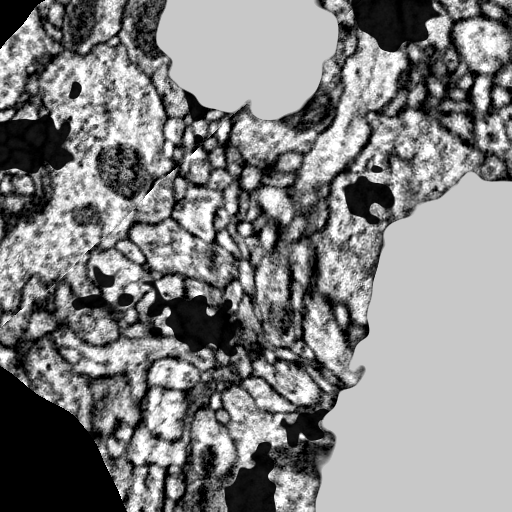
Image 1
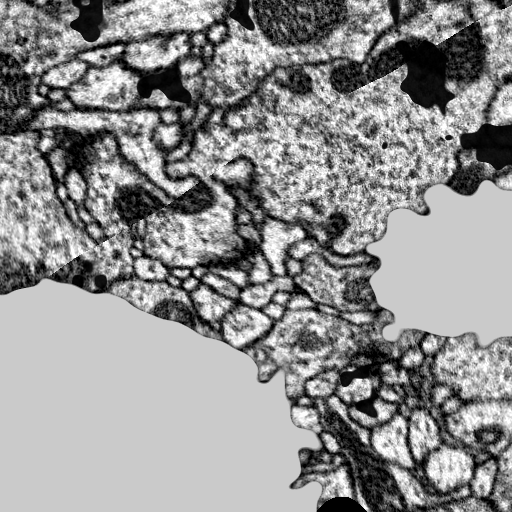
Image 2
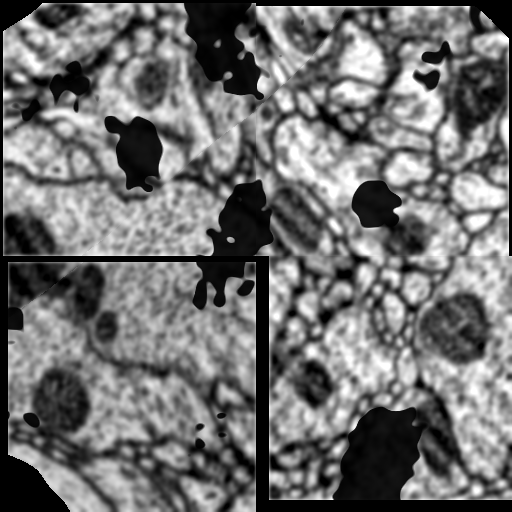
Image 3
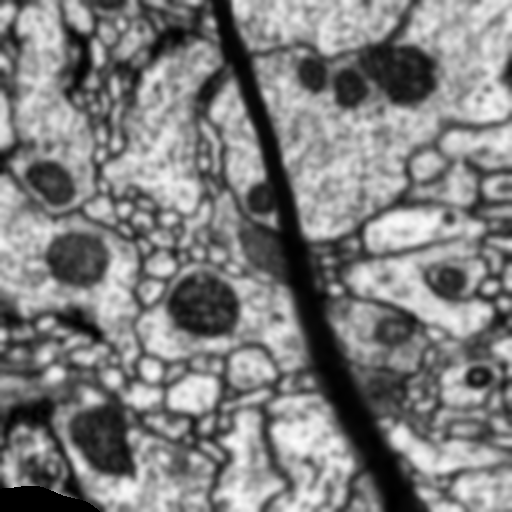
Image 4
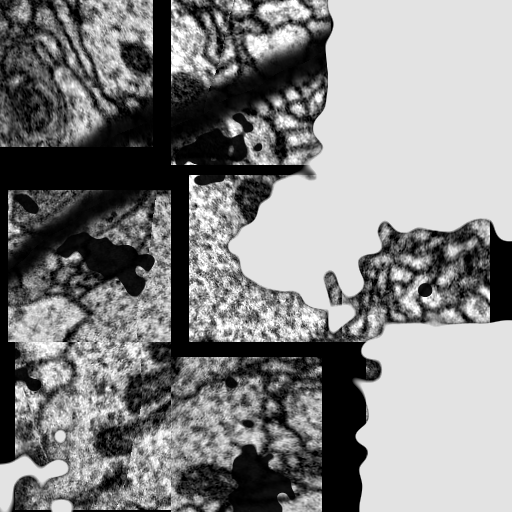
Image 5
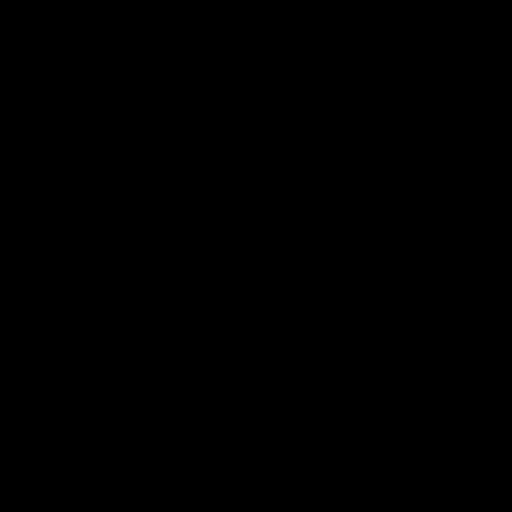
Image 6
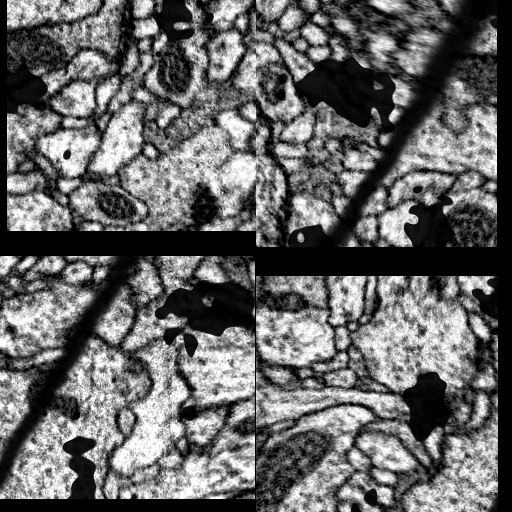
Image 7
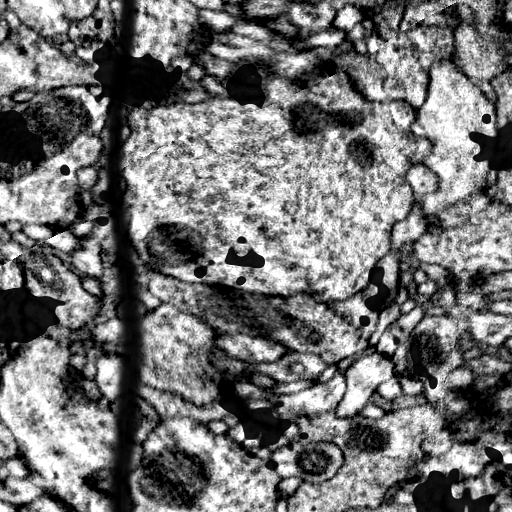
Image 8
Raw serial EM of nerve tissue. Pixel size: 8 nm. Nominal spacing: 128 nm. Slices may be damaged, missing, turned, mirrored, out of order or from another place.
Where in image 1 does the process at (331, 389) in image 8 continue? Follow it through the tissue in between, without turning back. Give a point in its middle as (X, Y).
(166, 414)

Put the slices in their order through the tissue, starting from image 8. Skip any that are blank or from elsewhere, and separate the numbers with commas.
8, 7, 5, 4, 3, 2, 1

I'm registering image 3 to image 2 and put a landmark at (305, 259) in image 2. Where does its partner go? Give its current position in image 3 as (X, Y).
(312, 258)

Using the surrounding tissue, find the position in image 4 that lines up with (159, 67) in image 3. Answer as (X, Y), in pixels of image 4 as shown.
(451, 288)

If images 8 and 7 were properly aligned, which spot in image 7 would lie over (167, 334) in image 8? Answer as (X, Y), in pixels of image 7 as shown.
(457, 118)

